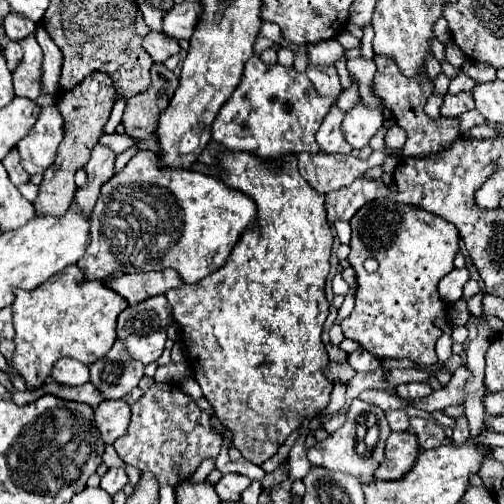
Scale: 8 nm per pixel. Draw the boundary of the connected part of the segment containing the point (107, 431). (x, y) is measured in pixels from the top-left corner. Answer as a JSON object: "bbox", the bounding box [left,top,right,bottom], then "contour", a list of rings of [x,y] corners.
{"bbox":[95,399,131,443],"contour":[[[107,399],[95,409],[95,425],[105,443],[123,437],[131,419],[131,409],[125,399]]]}

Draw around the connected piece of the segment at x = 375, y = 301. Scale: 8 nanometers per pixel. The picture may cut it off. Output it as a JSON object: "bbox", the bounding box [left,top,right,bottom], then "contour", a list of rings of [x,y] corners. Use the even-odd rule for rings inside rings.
{"bbox":[341,199,459,367],"contour":[[[375,199],[363,205],[349,223],[353,235],[349,241],[351,253],[347,259],[357,273],[357,293],[355,293],[353,313],[341,321],[343,335],[347,339],[357,341],[363,349],[367,349],[379,359],[411,359],[425,367],[437,363],[435,343],[443,335],[443,331],[435,327],[435,319],[439,315],[447,317],[447,305],[439,297],[437,283],[449,271],[453,271],[453,259],[455,253],[459,251],[457,227],[433,213],[427,213],[421,207],[395,203],[391,199]],[[367,257],[379,261],[379,269],[375,273],[367,273],[363,269],[363,261]]]}

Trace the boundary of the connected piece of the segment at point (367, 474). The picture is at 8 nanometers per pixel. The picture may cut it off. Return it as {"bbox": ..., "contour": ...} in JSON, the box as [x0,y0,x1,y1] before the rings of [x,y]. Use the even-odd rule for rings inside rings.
{"bbox":[307,399,391,483],"contour":[[[355,399],[355,401],[351,403],[351,407],[345,411],[345,415],[347,415],[347,421],[345,421],[335,433],[331,433],[327,439],[323,439],[323,441],[315,443],[313,447],[309,447],[307,457],[309,457],[311,465],[325,467],[325,469],[331,469],[331,471],[343,471],[343,473],[347,473],[347,475],[353,475],[353,477],[361,479],[361,483],[371,483],[371,481],[373,481],[373,471],[379,467],[379,463],[381,463],[381,459],[383,459],[385,439],[387,439],[387,435],[391,433],[389,425],[387,425],[387,419],[385,419],[385,413],[383,413],[381,409],[377,409],[377,407],[369,407],[367,403],[361,403],[359,399]],[[369,411],[375,413],[377,425],[379,425],[379,431],[381,431],[381,433],[379,433],[379,441],[375,443],[375,447],[373,447],[371,451],[367,451],[367,455],[359,455],[359,453],[355,451],[355,443],[357,443],[357,439],[355,439],[357,417],[359,417],[359,415],[365,415],[365,413],[369,413]]]}

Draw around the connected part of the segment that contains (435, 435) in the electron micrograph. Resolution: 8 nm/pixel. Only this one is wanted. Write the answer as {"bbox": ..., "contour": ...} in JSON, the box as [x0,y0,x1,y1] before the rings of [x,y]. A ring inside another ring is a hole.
{"bbox":[409,417,445,449],"contour":[[[409,417],[409,423],[411,423],[411,431],[419,439],[419,447],[421,449],[435,449],[445,439],[443,427],[437,425],[435,421],[421,419],[421,417]]]}

